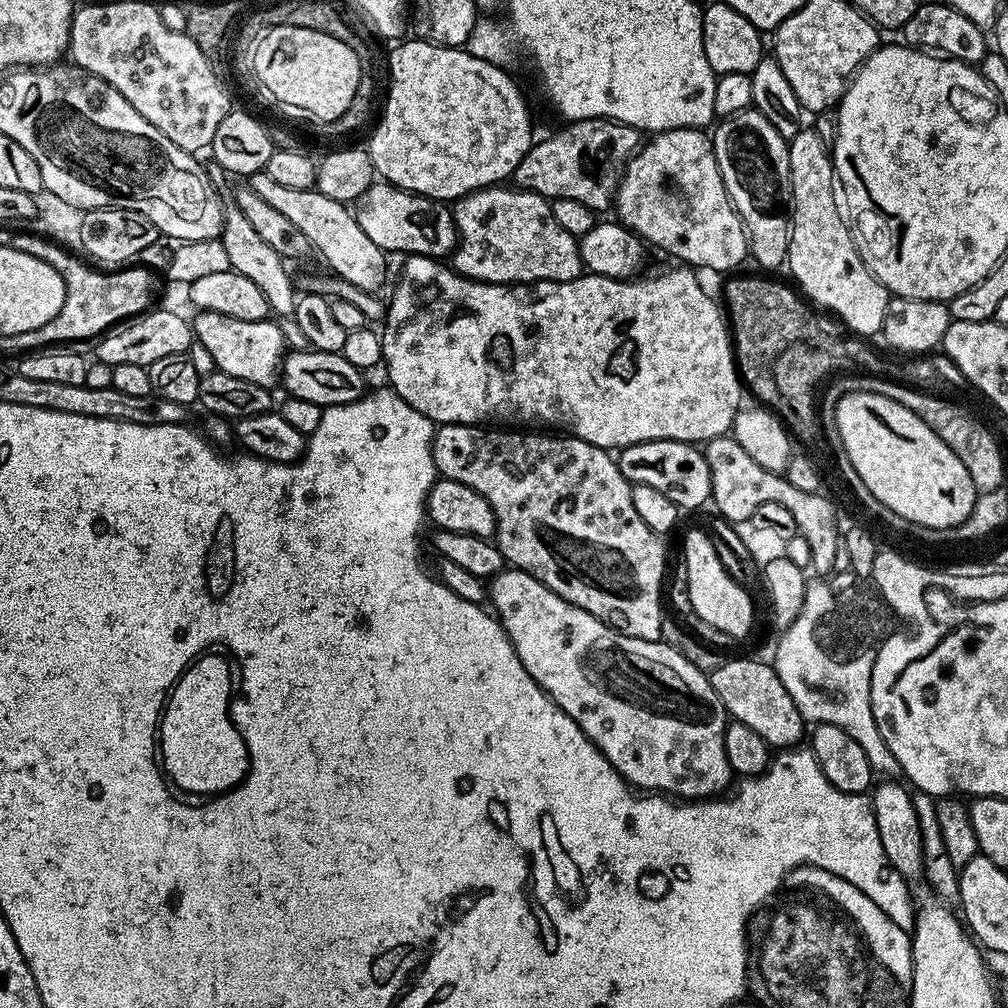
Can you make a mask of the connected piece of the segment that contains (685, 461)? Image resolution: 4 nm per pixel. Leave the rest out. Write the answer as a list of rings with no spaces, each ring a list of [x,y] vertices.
[[[674,439],[636,443],[634,446],[621,449],[616,461],[619,470],[628,481],[652,486],[683,511],[700,508],[704,503],[707,505],[711,501],[710,466],[703,451],[695,443]]]

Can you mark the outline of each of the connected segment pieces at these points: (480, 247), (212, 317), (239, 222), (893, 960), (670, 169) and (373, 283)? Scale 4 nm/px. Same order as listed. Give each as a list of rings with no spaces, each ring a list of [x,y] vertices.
[[[493,186],[491,188],[479,188],[476,192],[470,192],[467,196],[460,197],[455,201],[452,208],[452,217],[456,223],[456,235],[458,243],[451,253],[450,264],[460,275],[470,278],[471,280],[481,280],[487,284],[533,284],[539,280],[552,280],[555,284],[558,282],[566,282],[567,280],[575,280],[581,275],[582,265],[580,263],[580,246],[577,237],[566,234],[566,230],[562,230],[562,226],[558,226],[558,222],[554,222],[554,214],[549,201],[543,196],[528,192],[524,188],[515,186]]]
[[[197,311],[195,315],[196,320],[191,321],[195,343],[206,346],[219,371],[234,374],[234,378],[246,378],[246,382],[258,382],[263,388],[272,388],[275,380],[277,383],[278,365],[286,355],[286,341],[275,319],[246,322],[217,312]]]
[[[232,206],[225,211],[224,229],[220,232],[218,238],[222,242],[222,246],[226,246],[226,255],[230,257],[232,271],[242,274],[246,278],[250,278],[250,282],[254,282],[254,286],[258,286],[258,290],[262,290],[262,294],[266,294],[266,302],[268,303],[269,309],[277,317],[291,317],[294,306],[296,305],[298,289],[294,283],[294,276],[288,273],[289,265],[283,256],[279,256],[257,234],[254,226],[250,226],[250,221],[246,218],[246,214],[242,214],[240,208]]]
[[[804,865],[796,867],[787,875],[786,882],[811,878],[814,886],[821,887],[822,890],[831,892],[833,897],[845,906],[848,913],[853,915],[860,922],[862,928],[868,934],[868,940],[871,950],[877,955],[878,960],[882,962],[882,966],[886,966],[894,978],[903,988],[911,987],[913,980],[913,956],[912,956],[912,939],[909,931],[905,930],[895,921],[896,918],[889,912],[879,909],[874,902],[871,902],[867,896],[867,886],[857,884],[856,882],[846,882],[844,878],[838,878],[831,872],[822,870],[820,867],[810,867]]]
[[[675,128],[674,130],[670,130],[669,132],[655,133],[655,135],[653,135],[651,139],[649,139],[652,141],[650,141],[649,144],[647,141],[647,143],[645,143],[643,147],[641,147],[640,151],[637,152],[636,155],[632,157],[632,160],[624,167],[624,174],[623,176],[620,177],[620,185],[616,187],[616,197],[614,199],[614,212],[617,212],[617,214],[620,215],[620,216],[617,216],[619,223],[623,224],[625,228],[631,228],[632,231],[635,232],[636,235],[639,236],[641,240],[647,242],[649,245],[651,245],[651,247],[653,244],[654,247],[661,248],[662,251],[669,252],[669,254],[672,256],[677,256],[677,258],[680,259],[677,261],[683,262],[685,265],[691,266],[693,269],[696,269],[696,270],[701,270],[700,268],[709,268],[709,270],[712,272],[728,272],[729,271],[728,273],[731,273],[733,270],[736,270],[736,269],[731,270],[731,268],[738,267],[739,264],[743,262],[744,256],[746,260],[746,257],[749,255],[750,237],[744,227],[744,221],[740,219],[740,215],[736,212],[736,209],[732,207],[732,200],[728,196],[728,191],[726,190],[726,186],[722,182],[722,174],[718,170],[718,162],[716,161],[716,155],[714,154],[714,150],[712,149],[711,139],[709,139],[707,135],[705,136],[704,135],[705,133],[698,128]]]
[[[268,171],[256,172],[250,177],[250,187],[265,202],[270,202],[274,210],[278,210],[306,234],[313,249],[329,264],[331,271],[341,276],[347,282],[358,286],[358,290],[379,293],[384,284],[384,275],[388,272],[389,257],[370,238],[366,238],[366,230],[362,230],[351,211],[347,212],[345,205],[334,198],[326,198],[326,194],[313,189],[290,190],[290,186],[281,186],[270,178]]]

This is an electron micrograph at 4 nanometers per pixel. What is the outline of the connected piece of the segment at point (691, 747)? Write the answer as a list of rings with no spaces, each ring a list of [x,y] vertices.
[[[505,567],[504,571],[498,573],[497,576],[491,577],[486,592],[490,597],[490,604],[492,600],[493,606],[491,605],[491,607],[494,609],[496,619],[500,621],[504,632],[510,638],[510,642],[522,662],[522,666],[526,666],[526,674],[530,674],[530,678],[534,678],[534,682],[538,682],[540,689],[567,716],[574,718],[574,722],[578,722],[582,734],[586,734],[586,738],[606,757],[610,762],[610,766],[614,766],[614,770],[618,770],[620,777],[629,786],[636,790],[643,790],[648,794],[663,794],[669,798],[679,798],[684,802],[712,798],[717,794],[724,794],[729,791],[730,785],[734,780],[734,773],[730,762],[726,762],[726,746],[724,745],[726,711],[723,702],[719,700],[718,694],[712,689],[709,677],[701,668],[695,668],[683,654],[660,640],[630,638],[626,634],[616,632],[610,625],[602,623],[598,618],[594,618],[594,614],[590,614],[586,610],[566,602],[561,596],[551,592],[545,584],[538,582],[520,568]]]

